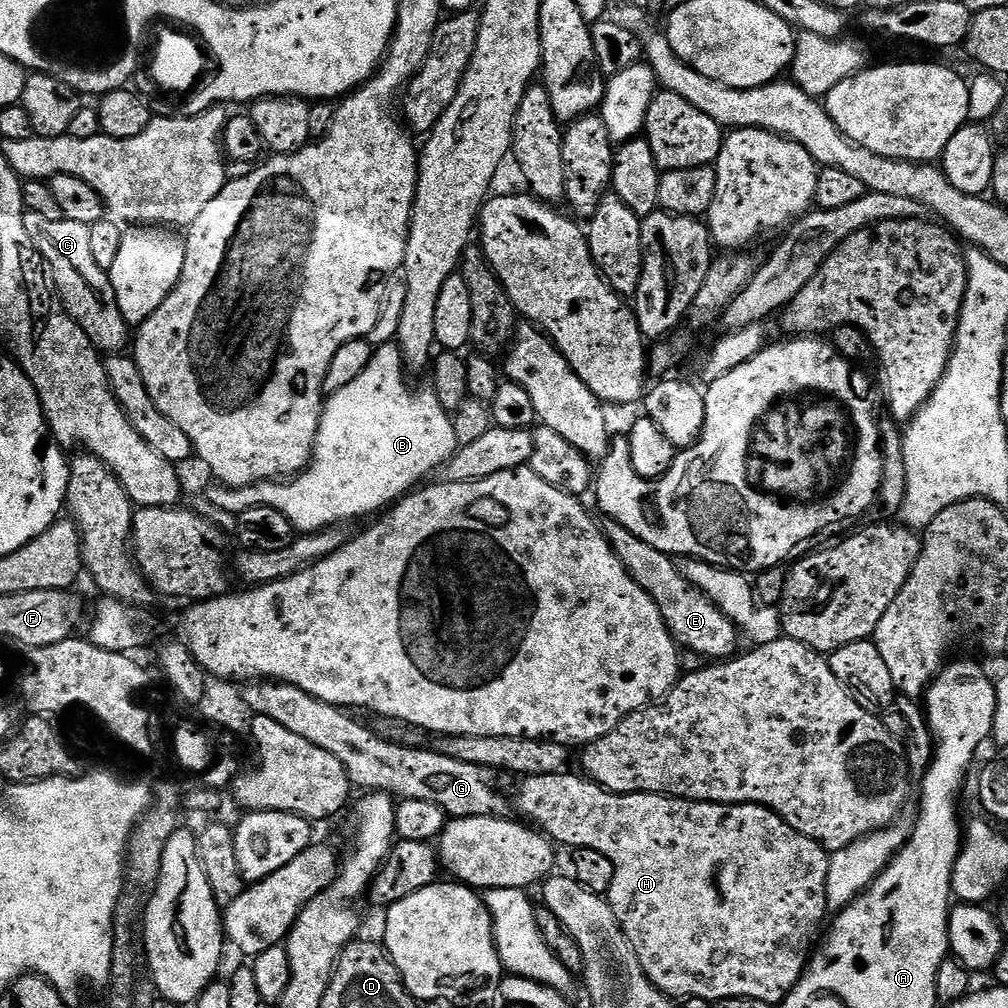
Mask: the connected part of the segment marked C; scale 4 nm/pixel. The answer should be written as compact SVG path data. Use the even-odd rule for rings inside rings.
M25 211L26 234L30 234L32 245L42 254L50 269L50 279L55 295L63 304L68 316L90 338L93 348L101 354L120 354L130 344L130 326L118 310L118 298L114 294L112 277L94 262L90 251L90 230L82 222L70 222L63 219L53 222L38 214Z

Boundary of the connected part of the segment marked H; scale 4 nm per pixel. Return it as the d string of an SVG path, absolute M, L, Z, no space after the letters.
M572 770L545 776L530 776L521 784L524 785L516 796L521 817L526 816L524 818L527 821L539 826L544 835L555 841L557 845L569 844L569 849L572 850L578 848L598 850L606 854L606 858L610 858L614 866L614 882L610 882L610 890L606 893L608 905L612 907L616 920L624 929L642 970L650 978L650 982L658 986L658 990L673 998L693 996L711 1002L722 998L749 996L762 998L762 1002L766 1002L769 1006L780 1005L792 993L804 969L808 967L810 953L821 935L822 925L830 912L826 898L829 853L825 852L818 842L794 830L779 814L773 812L771 808L765 808L762 804L710 804L702 800L679 800L676 796L665 796L658 792L631 792L630 794L610 792L601 784L593 784L583 775L575 776Z

